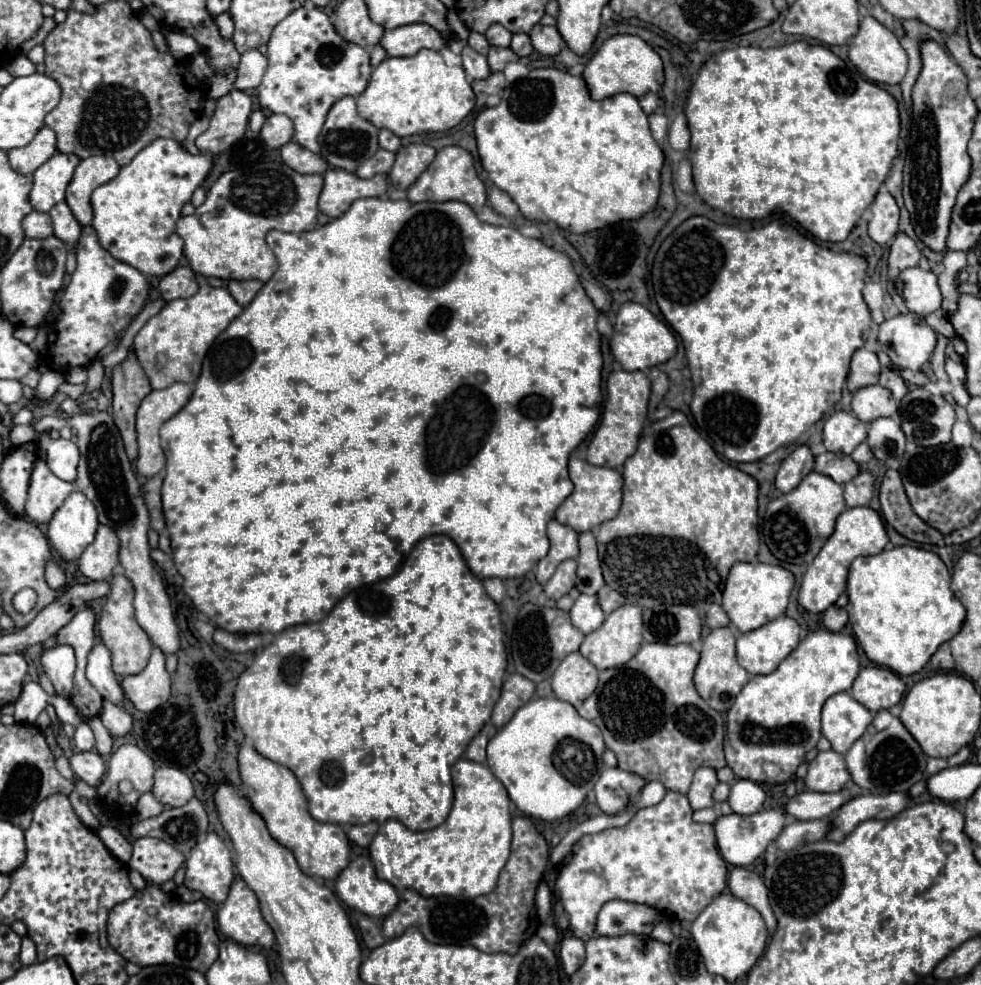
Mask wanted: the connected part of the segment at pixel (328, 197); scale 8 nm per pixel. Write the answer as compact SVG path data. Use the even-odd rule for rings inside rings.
M341 169L325 171L325 187L319 197L319 211L329 217L343 215L355 199L383 197L387 191L387 177L375 175L371 179L359 179L355 173Z

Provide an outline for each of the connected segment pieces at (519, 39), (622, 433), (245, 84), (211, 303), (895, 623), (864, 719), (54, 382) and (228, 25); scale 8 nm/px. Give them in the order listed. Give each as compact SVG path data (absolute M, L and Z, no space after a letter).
M517 33L517 35L513 35L513 41L511 41L509 47L511 47L519 57L525 57L525 55L529 55L529 53L533 51L533 45L531 45L531 39L529 39L527 33Z
M613 371L607 377L607 403L603 407L603 419L601 419L603 423L595 431L587 451L587 461L591 465L619 469L635 453L639 433L647 417L649 393L651 393L651 381L643 371Z
M257 49L243 53L241 63L237 67L237 77L235 77L233 87L239 91L255 89L261 83L265 69L267 69L267 57L263 53L259 53Z
M197 275L199 291L189 299L169 301L157 315L153 315L133 341L133 353L143 367L153 389L169 387L171 383L193 385L201 373L201 363L215 337L227 329L227 325L243 311L241 305L229 295L225 287L211 287L205 277Z
M887 526L886 529L893 544L892 549L881 551L879 555L871 557L857 557L849 565L849 577L847 577L849 605L845 609L849 613L849 625L853 629L857 643L873 663L889 667L899 675L913 675L927 665L927 661L941 643L959 633L965 621L965 607L949 589L951 575L945 563L939 559L939 555L923 547L917 547L910 541L899 544L898 538L901 535L892 527Z
M837 693L823 705L821 733L829 739L837 753L845 755L855 739L863 735L871 719L871 711L867 711L867 707L855 701L849 693Z
M55 371L43 373L39 385L35 387L35 399L37 399L37 401L51 399L51 395L57 391L57 387L59 387L63 381L65 381L63 373L55 373Z
M227 11L223 15L219 15L219 19L215 19L217 25L219 25L219 31L223 37L231 37L233 35L233 29L235 29L235 23L231 23L231 15L227 15Z

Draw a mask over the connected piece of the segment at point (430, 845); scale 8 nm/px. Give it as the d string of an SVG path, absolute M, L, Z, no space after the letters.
M459 759L451 767L451 779L455 789L455 803L443 825L431 831L409 831L397 819L389 819L379 825L379 831L369 845L369 853L375 865L377 877L383 881L389 881L397 891L415 889L423 897L439 897L439 895L479 897L495 889L499 871L503 869L509 857L509 847L511 847L509 795L503 783L499 783L499 779L495 779L495 775L489 771L489 767L469 759Z

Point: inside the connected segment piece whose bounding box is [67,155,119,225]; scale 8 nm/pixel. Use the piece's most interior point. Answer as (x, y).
(94, 171)

